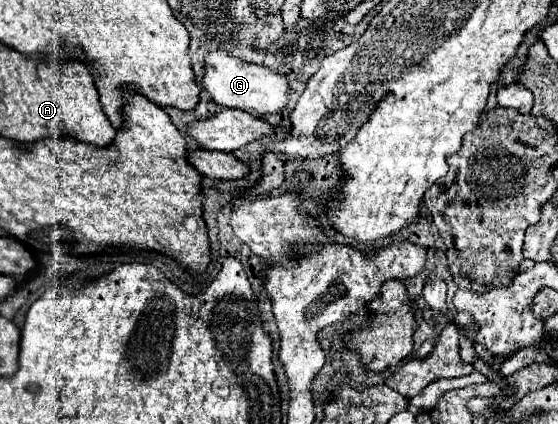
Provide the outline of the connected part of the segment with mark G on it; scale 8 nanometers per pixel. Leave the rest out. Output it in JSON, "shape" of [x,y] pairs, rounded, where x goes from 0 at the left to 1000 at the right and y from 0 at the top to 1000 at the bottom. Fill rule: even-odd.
{"shape":[[[382,118],[367,127],[367,165],[364,165],[360,203],[367,217],[378,222],[378,231],[392,250],[453,264],[461,274],[507,259],[518,226],[518,198],[507,175],[489,170],[464,151],[443,151],[403,118]]]}

